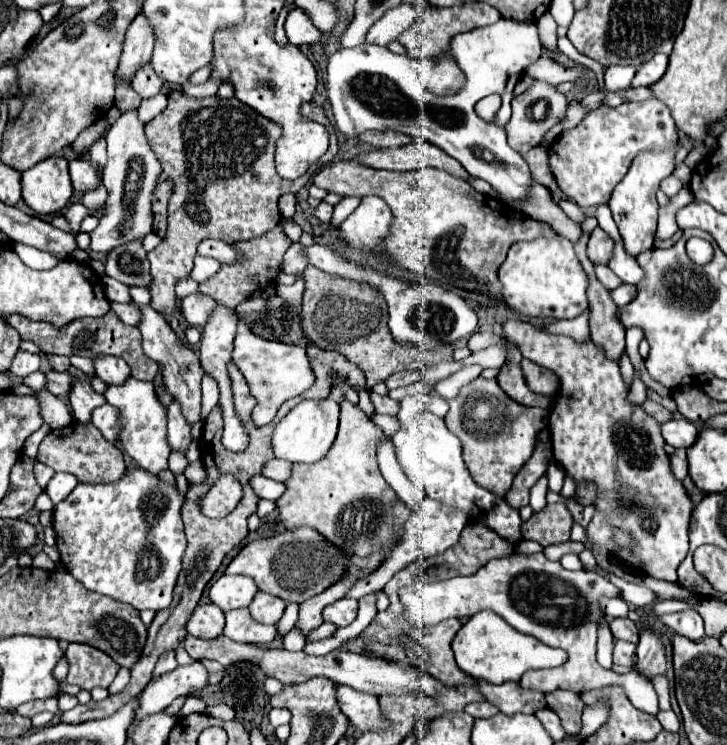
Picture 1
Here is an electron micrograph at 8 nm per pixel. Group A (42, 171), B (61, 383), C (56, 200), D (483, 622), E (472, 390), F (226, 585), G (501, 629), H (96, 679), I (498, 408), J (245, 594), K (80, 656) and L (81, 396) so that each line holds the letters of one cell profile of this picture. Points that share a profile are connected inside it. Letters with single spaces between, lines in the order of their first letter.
A C
B
D G
E I
F J
H K
L

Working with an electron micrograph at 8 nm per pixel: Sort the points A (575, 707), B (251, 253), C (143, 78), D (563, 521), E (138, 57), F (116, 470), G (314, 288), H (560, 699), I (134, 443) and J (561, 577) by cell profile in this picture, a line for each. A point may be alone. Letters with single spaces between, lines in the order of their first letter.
A H
B
C
D
E
F
G
I
J

